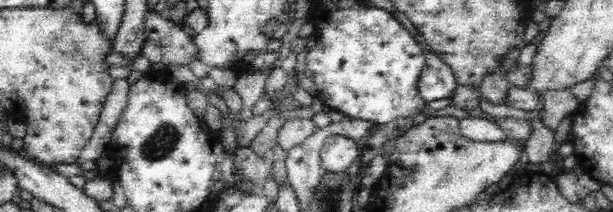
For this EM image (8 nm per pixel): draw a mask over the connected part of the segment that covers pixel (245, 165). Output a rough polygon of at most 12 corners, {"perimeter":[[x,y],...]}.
{"perimeter":[[239,147],[235,165],[261,193],[273,174],[271,157]]}

